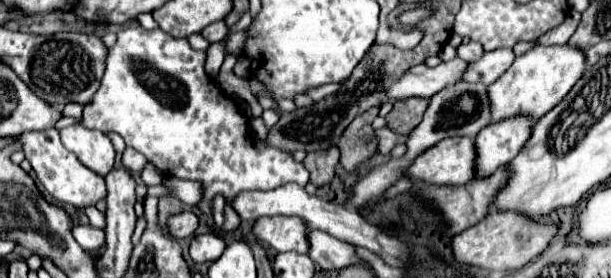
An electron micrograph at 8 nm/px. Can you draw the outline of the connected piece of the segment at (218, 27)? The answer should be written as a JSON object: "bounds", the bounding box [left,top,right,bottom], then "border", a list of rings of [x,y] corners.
{"bounds":[201,21,227,43],"border":[[[217,21],[217,23],[211,23],[209,27],[205,27],[205,31],[201,33],[209,43],[215,43],[215,41],[221,41],[225,35],[227,35],[227,25],[223,21]]]}

